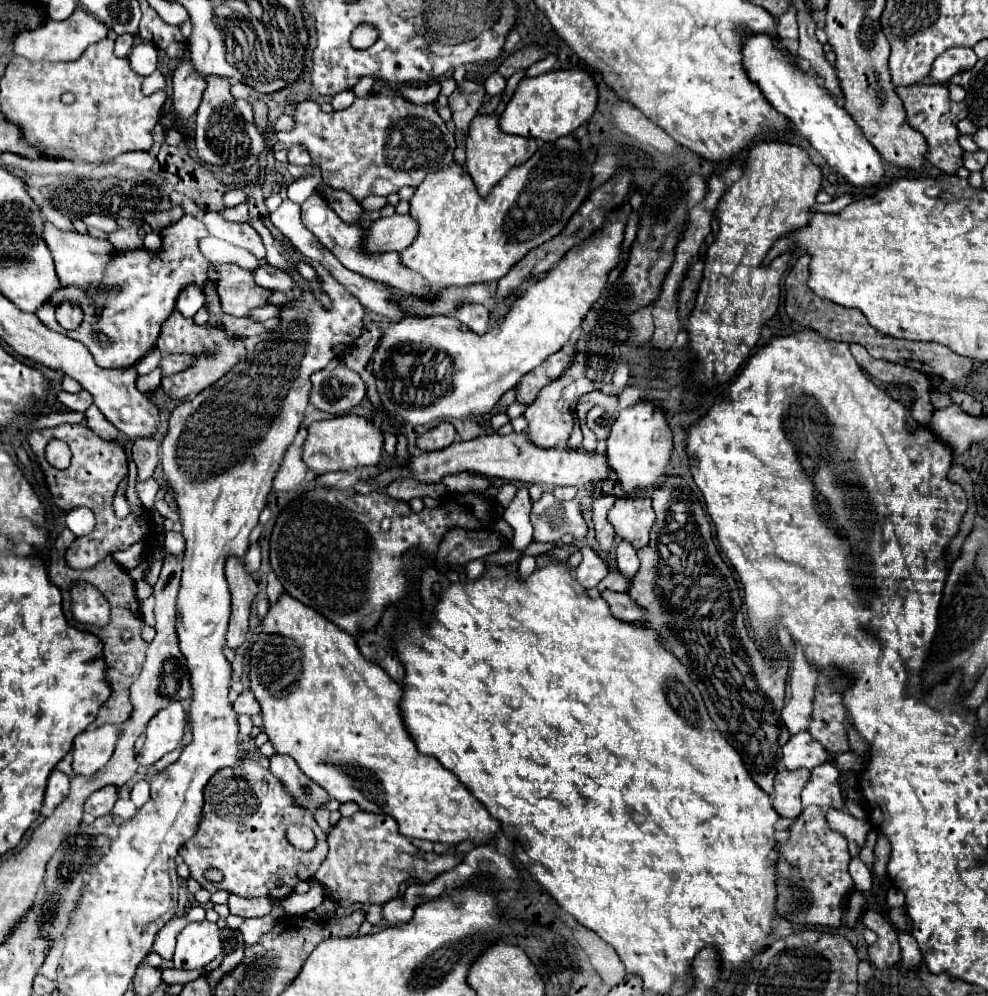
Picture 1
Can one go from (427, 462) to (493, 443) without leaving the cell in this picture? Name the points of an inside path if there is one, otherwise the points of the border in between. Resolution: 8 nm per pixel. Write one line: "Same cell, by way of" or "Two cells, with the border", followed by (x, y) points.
Same cell, by way of (440, 458), (478, 455)

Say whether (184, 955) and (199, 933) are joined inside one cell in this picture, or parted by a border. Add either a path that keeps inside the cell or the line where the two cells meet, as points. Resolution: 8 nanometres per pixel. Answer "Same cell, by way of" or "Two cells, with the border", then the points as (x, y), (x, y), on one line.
Same cell, by way of (186, 939)

